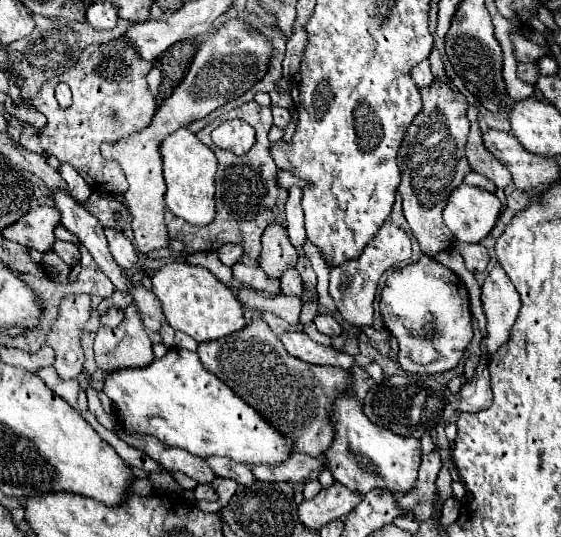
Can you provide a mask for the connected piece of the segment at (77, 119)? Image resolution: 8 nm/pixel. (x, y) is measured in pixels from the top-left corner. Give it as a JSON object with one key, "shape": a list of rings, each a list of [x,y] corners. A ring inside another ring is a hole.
{"shape":[[[116,37],[104,45],[90,45],[84,49],[70,71],[46,81],[38,97],[30,101],[30,105],[48,119],[48,125],[38,133],[44,153],[70,163],[86,179],[92,191],[98,189],[104,193],[110,191],[110,195],[122,195],[128,189],[124,171],[116,161],[104,161],[100,145],[104,141],[116,143],[140,133],[152,123],[152,117],[158,111],[158,101],[148,89],[148,73],[150,69],[146,69],[146,59],[138,55],[136,47],[126,37]],[[60,81],[66,81],[72,89],[70,109],[62,109],[54,97],[54,89]]]}

